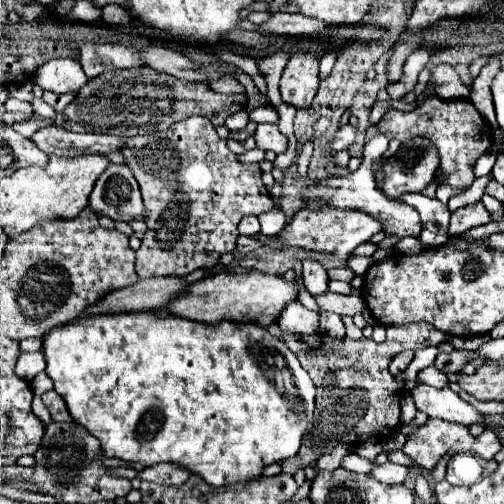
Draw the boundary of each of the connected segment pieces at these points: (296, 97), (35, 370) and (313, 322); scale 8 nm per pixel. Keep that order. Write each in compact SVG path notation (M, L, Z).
M294 53L280 79L282 101L296 109L308 109L316 95L318 59L310 53Z
M36 351L36 353L20 353L14 373L22 381L30 383L38 373L44 371L44 367L46 367L46 361L44 361L44 353L42 351Z
M290 301L278 315L276 325L284 333L318 333L318 315L308 311L300 301Z

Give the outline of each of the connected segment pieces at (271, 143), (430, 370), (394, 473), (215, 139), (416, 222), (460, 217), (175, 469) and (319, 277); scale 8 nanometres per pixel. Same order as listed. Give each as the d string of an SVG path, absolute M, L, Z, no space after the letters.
M260 123L254 131L256 147L258 149L272 149L274 153L284 153L288 147L288 139L278 131L278 125L272 123Z
M434 365L432 367L426 367L418 373L418 383L424 383L424 385L430 385L430 387L446 387L448 385L448 377L446 373L438 371Z
M384 463L384 465L374 465L370 475L372 479L380 481L380 483L386 483L386 485L398 485L402 483L406 477L408 477L408 467L402 467L402 465L396 465L396 463Z
M188 117L180 123L174 123L170 129L162 131L162 133L146 133L146 135L138 135L138 137L130 137L126 139L124 147L120 149L120 153L126 159L126 165L130 167L130 171L134 173L140 189L142 189L142 197L144 197L144 207L146 207L146 225L148 231L144 233L142 239L142 247L136 251L136 273L140 279L150 279L150 277L182 277L186 273L192 273L194 269L206 269L206 267L214 267L220 259L220 255L230 253L236 247L236 239L238 239L238 223L244 215L260 215L266 213L274 207L274 201L268 193L268 189L262 183L262 169L258 163L252 165L244 165L236 159L236 155L226 147L226 139L222 139L216 129L212 127L212 123L206 117Z
M376 135L372 137L366 145L364 145L364 157L362 157L362 165L358 171L346 175L346 177L328 177L328 179L322 179L318 183L312 183L308 187L308 191L304 193L304 199L306 199L306 207L310 209L324 209L326 203L330 207L336 207L336 209L358 209L358 211L364 211L368 213L370 217L374 217L376 221L382 223L382 231L386 235L396 235L396 237L418 237L420 235L420 229L422 229L422 223L420 223L420 215L414 207L406 205L404 201L396 201L396 199L388 199L384 193L380 193L376 189L376 181L374 181L374 175L370 171L370 165L374 161L378 161L384 151L388 149L388 139L382 137L382 135Z
M474 203L474 205L462 207L462 209L458 209L456 213L452 213L452 217L450 217L450 227L448 227L448 235L450 235L450 237L464 235L464 233L470 231L472 227L486 225L486 223L490 223L490 221L492 221L492 217L490 217L490 213L486 211L486 207L484 207L482 203Z
M160 463L154 467L146 467L138 473L138 477L142 481L150 481L150 483L158 483L158 485L182 485L190 473L178 465L172 463Z
M304 261L304 287L310 295L324 295L328 291L328 275L318 261Z

